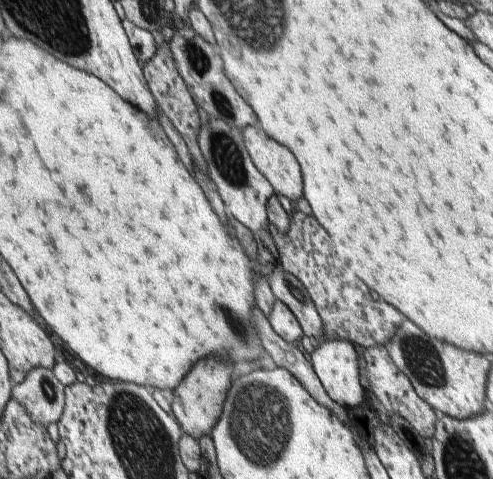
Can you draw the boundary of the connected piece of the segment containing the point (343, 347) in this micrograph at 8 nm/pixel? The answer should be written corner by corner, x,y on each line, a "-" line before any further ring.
326,338
319,341
318,347
311,353
311,367
319,377
325,392
349,412
361,405
365,397
365,391
360,383
358,352
358,348
349,341

